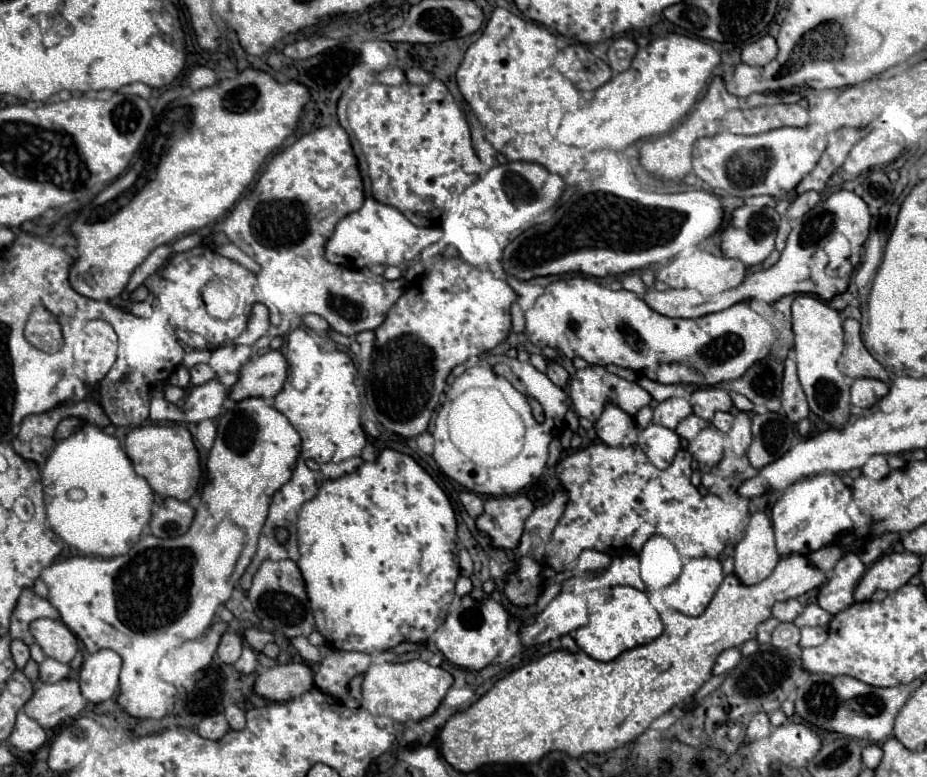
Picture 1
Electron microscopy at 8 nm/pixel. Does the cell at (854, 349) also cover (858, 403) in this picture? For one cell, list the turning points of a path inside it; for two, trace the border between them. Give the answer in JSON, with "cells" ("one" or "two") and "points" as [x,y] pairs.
{"cells":"two","points":[[855,379],[878,379],[879,381],[883,381],[883,383],[889,384]]}

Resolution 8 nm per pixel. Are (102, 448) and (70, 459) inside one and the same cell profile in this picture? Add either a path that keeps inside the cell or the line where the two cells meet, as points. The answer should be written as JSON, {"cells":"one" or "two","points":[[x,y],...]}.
{"cells":"one","points":[[86,455]]}

